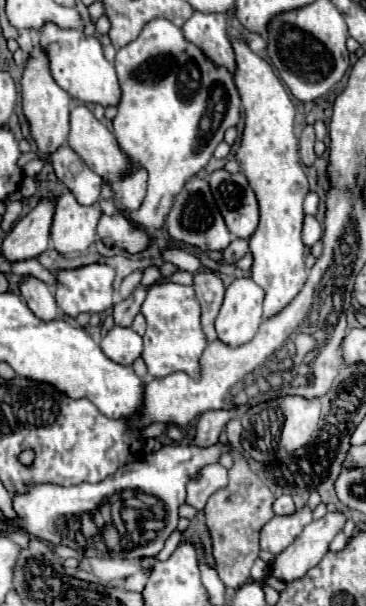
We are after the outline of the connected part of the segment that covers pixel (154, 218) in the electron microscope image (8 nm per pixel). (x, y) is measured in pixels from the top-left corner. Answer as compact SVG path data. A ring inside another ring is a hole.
M153 19L149 25L145 25L145 29L135 41L121 47L115 55L115 69L117 69L117 77L121 85L121 99L117 103L117 115L113 119L113 133L123 153L137 167L143 167L149 173L149 181L147 181L147 195L141 207L135 211L129 211L129 217L125 217L119 211L111 217L101 213L101 219L97 225L97 237L107 247L119 247L135 255L135 253L145 251L151 245L155 233L163 227L165 217L171 211L173 199L179 193L179 189L183 189L183 185L209 163L215 147L223 141L225 131L239 123L241 99L229 71L223 67L215 67L211 61L207 61L205 55L195 45L185 41L181 29L175 27L167 19ZM151 61L153 65L157 65L157 69L145 75L143 67Z

